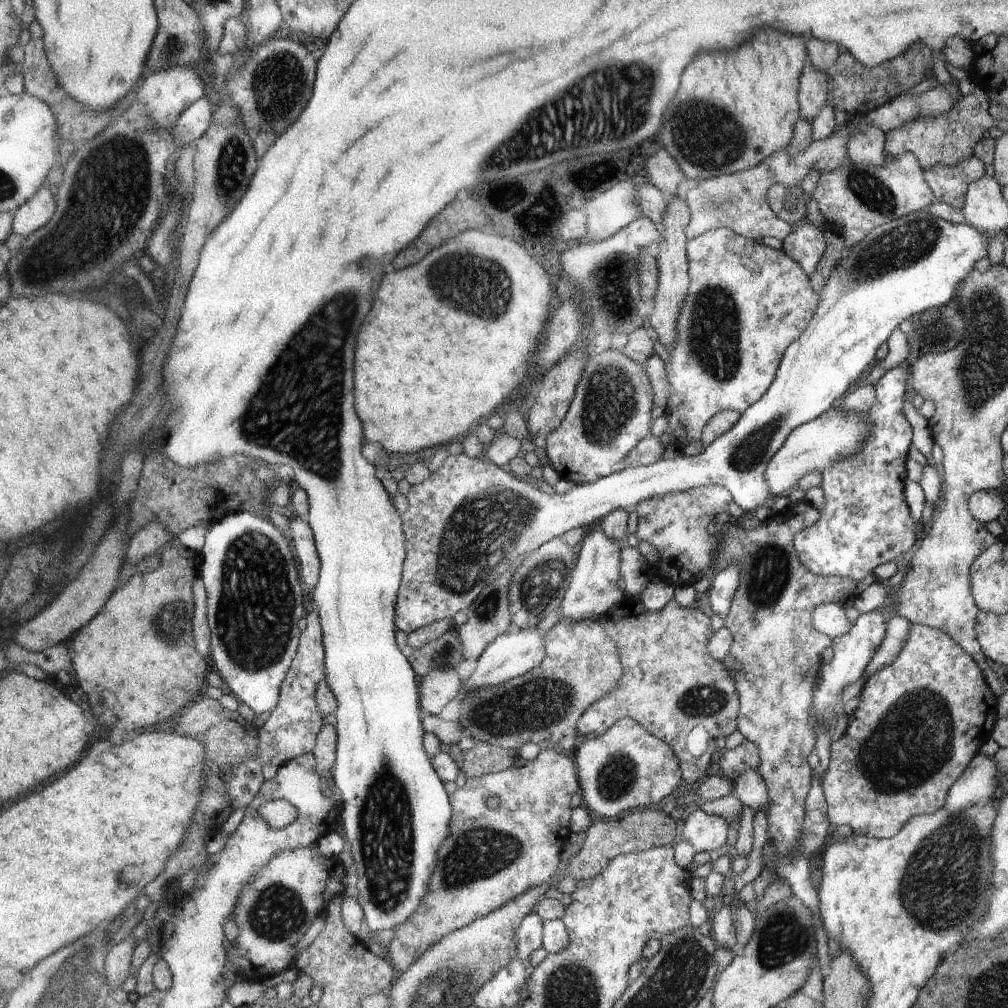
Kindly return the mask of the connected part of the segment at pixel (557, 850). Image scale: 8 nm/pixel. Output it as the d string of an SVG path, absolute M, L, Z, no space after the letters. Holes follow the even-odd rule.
M553 748L542 750L533 762L518 762L506 771L466 779L466 783L450 795L454 810L451 834L443 840L443 848L439 848L439 868L435 868L435 876L431 876L430 895L405 924L393 929L394 939L385 953L395 970L398 973L407 972L421 956L425 956L452 932L491 914L530 888L554 880L561 867L559 855L570 844L573 797L580 793L581 787L574 757ZM491 796L501 799L497 808L487 804Z

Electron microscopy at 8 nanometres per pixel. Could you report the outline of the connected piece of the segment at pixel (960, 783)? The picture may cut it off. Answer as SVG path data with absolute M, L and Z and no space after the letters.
M979 750L959 778L948 788L943 810L951 816L971 804L989 801L997 786L997 779L992 756Z

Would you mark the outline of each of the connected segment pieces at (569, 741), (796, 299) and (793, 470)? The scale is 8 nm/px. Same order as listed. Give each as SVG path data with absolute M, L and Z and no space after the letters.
M565 620L555 624L546 633L547 656L545 660L524 674L521 678L509 680L499 686L487 686L479 690L471 690L466 697L460 697L461 726L466 734L471 735L476 742L487 742L506 749L519 750L524 744L535 742L541 744L545 740L554 742L561 750L575 750L577 748L577 720L583 714L609 696L618 687L623 678L622 658L615 640L607 634L607 624L597 620Z
M725 227L714 228L700 234L697 238L693 238L693 240L688 240L687 252L690 256L690 295L687 296L686 307L683 308L682 315L679 316L679 344L675 344L673 350L667 350L671 358L666 363L667 376L669 376L669 384L671 384L671 394L667 396L669 404L667 404L668 410L666 411L666 420L668 421L666 432L673 438L675 445L680 449L683 446L693 444L693 442L699 442L702 438L701 432L703 427L718 412L733 410L741 414L747 407L750 407L751 404L762 398L763 393L769 388L775 376L785 348L801 336L801 332L805 330L807 323L815 312L818 301L817 296L811 290L806 274L782 249L773 249L763 245L761 242L753 242L753 240L741 236L731 229Z
M839 406L830 407L815 417L794 428L785 439L783 446L769 459L763 478L767 484L767 492L776 498L793 490L809 472L825 472L837 460L849 458L863 448L863 440L869 432L865 414L859 412L843 412Z

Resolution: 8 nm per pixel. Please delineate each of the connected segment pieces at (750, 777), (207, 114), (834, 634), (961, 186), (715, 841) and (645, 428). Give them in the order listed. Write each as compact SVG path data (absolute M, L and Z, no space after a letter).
M746 770L733 781L733 795L743 806L747 806L756 814L757 811L767 812L767 792L761 776L756 770Z
M206 98L192 104L181 116L173 128L173 136L178 146L183 144L196 144L196 142L207 134L211 126L211 116L214 108Z
M817 604L811 610L811 626L831 640L845 636L851 625L843 613L842 604Z
M975 155L961 160L955 166L935 164L929 170L922 170L921 176L929 186L936 202L943 202L953 208L963 208L964 194L969 183L983 176L983 163Z
M697 809L685 820L682 834L695 852L715 856L724 850L727 829L727 822L721 816L711 816Z
M609 350L595 356L583 374L577 394L561 427L546 438L551 466L576 485L591 484L625 470L631 452L650 435L653 384L646 367L625 352Z

